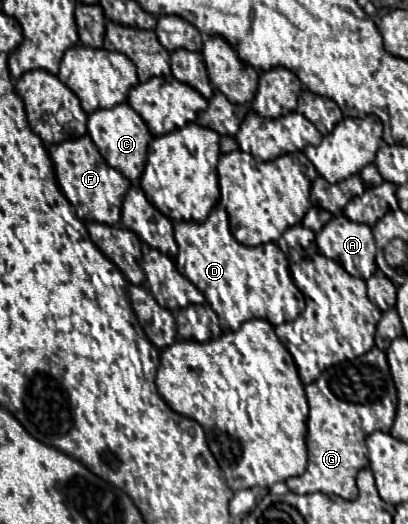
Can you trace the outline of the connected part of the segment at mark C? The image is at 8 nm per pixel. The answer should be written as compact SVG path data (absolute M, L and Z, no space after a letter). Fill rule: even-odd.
M127 102L117 104L113 108L99 108L91 112L87 120L87 130L109 166L123 172L123 176L129 178L131 182L137 182L141 178L147 160L147 144L151 142L153 136L145 126L143 118Z

